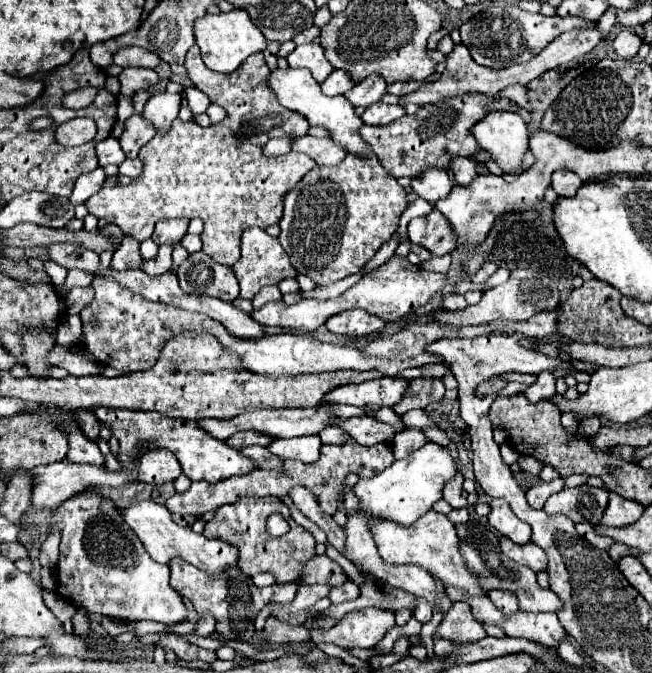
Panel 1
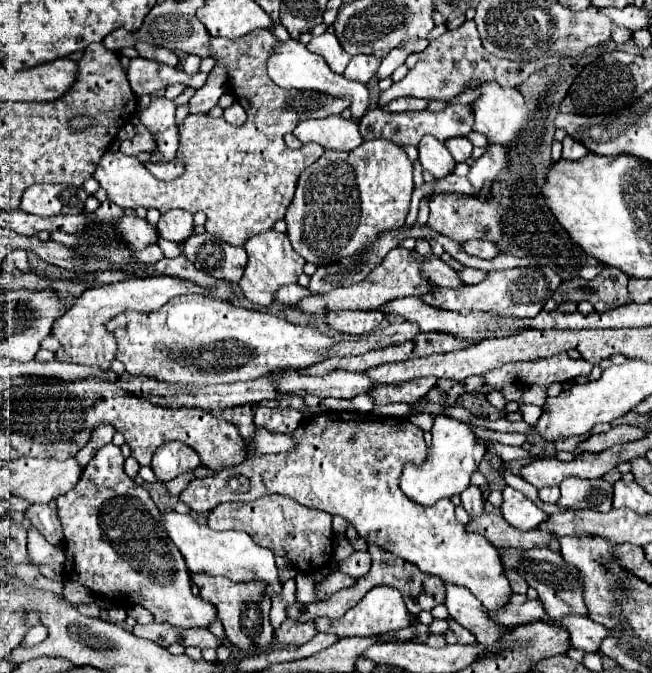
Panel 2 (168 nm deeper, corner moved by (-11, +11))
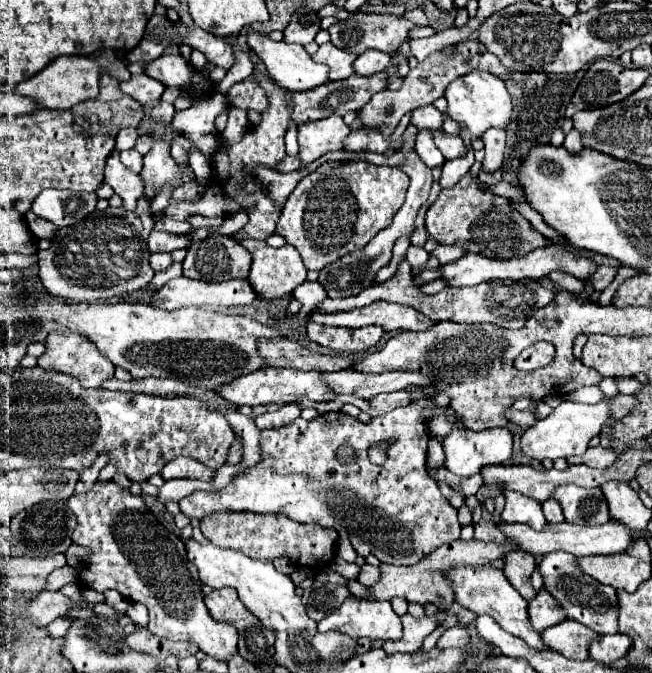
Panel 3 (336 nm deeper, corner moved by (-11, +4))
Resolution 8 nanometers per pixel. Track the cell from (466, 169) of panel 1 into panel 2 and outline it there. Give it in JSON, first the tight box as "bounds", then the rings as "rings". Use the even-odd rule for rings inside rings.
{"bounds":[444,136,474,162],"rings":[[[456,136],[456,138],[446,140],[444,144],[446,144],[446,148],[450,150],[450,154],[452,154],[452,158],[454,158],[456,162],[466,162],[466,160],[472,156],[472,148],[474,148],[474,146],[470,144],[468,138]]]}

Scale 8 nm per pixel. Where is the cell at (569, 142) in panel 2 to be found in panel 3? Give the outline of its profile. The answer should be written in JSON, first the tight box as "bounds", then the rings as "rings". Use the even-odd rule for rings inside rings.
{"bounds":[564,129,582,153],"rings":[[[572,129],[566,139],[564,139],[564,149],[568,153],[580,153],[582,151],[582,143],[580,143],[580,133],[576,129]]]}

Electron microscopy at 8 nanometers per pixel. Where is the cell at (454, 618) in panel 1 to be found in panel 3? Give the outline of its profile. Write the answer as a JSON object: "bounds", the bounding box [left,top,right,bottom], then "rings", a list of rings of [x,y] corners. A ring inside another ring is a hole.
{"bounds":[528,589,566,631],"rings":[[[542,589],[528,603],[528,619],[536,631],[542,631],[544,627],[558,625],[566,617],[564,617],[564,609],[556,603],[556,599],[552,599],[552,595],[548,595],[548,591]]]}

